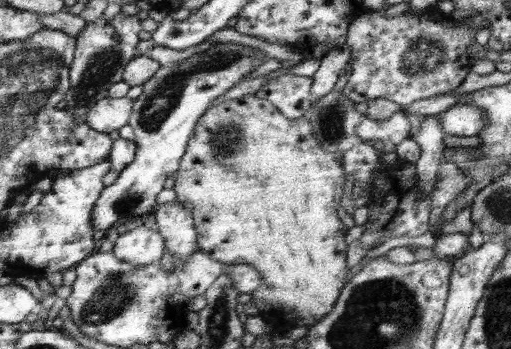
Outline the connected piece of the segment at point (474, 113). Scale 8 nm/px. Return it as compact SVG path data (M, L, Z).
M456 104L448 111L438 114L445 135L472 137L479 135L487 125L485 111L474 104Z

